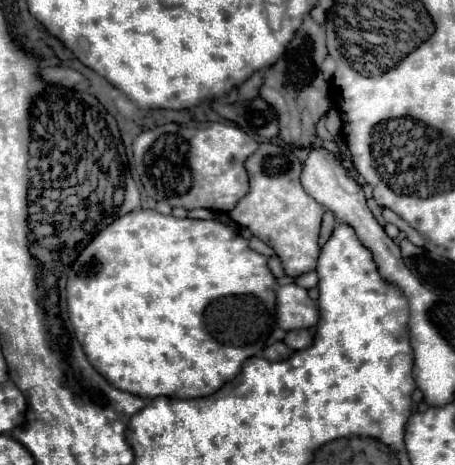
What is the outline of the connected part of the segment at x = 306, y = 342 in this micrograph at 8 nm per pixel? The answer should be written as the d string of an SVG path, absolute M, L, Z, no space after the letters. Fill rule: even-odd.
M301 329L301 331L289 331L289 333L285 335L283 343L285 343L289 349L295 349L295 351L297 351L297 349L309 347L309 345L311 345L311 339L313 339L311 331Z

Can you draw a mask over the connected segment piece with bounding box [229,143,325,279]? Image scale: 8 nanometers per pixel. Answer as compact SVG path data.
M261 143L245 161L245 167L249 173L249 193L235 205L229 217L275 249L285 275L297 279L299 275L313 271L321 251L319 229L325 209L301 187L301 161L279 145Z

